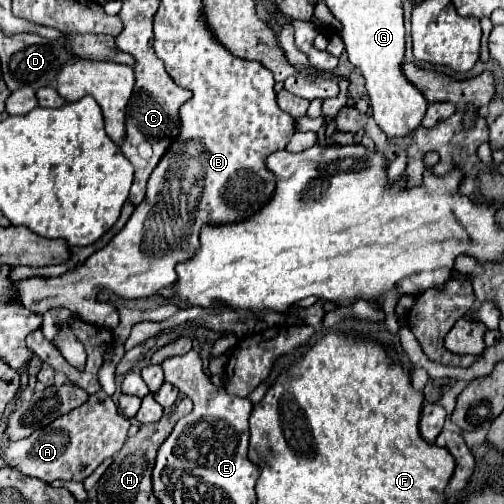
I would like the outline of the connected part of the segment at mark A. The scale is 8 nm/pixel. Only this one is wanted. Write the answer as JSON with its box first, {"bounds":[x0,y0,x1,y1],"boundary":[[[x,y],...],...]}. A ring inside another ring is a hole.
{"bounds":[2,390,130,482],"boundary":[[[100,390],[88,398],[86,404],[74,408],[72,412],[60,416],[46,428],[40,428],[32,436],[10,442],[2,448],[2,458],[10,462],[16,470],[26,476],[40,478],[44,482],[54,480],[72,480],[82,482],[88,478],[106,458],[114,456],[128,438],[130,420],[122,416],[112,402],[112,398]]]}

